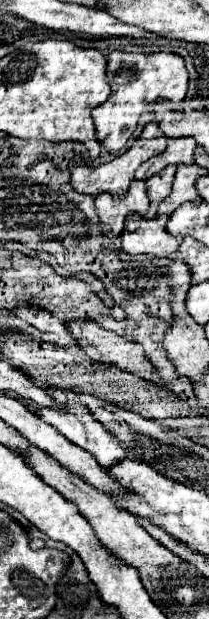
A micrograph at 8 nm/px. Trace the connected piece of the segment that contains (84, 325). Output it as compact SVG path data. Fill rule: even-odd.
M69 320L69 328L91 360L113 364L149 382L157 380L157 370L147 360L139 342L131 342L125 336L109 332L93 320Z

